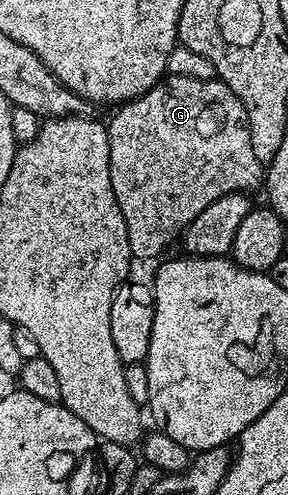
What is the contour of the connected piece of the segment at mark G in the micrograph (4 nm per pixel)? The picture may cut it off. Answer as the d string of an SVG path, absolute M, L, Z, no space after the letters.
M167 75L155 84L153 89L149 89L138 99L132 99L130 103L124 103L118 108L119 111L112 117L111 123L106 124L107 136L109 137L109 177L113 181L113 193L117 197L117 205L121 205L121 217L125 217L125 229L129 233L129 249L136 260L155 259L158 260L163 250L171 242L178 240L186 231L193 217L201 213L201 209L206 209L208 205L213 205L217 197L225 197L229 193L254 192L254 187L264 182L265 167L253 157L253 145L249 142L249 125L247 124L247 114L245 105L217 77L213 79L194 79L193 77L177 77L176 75Z

